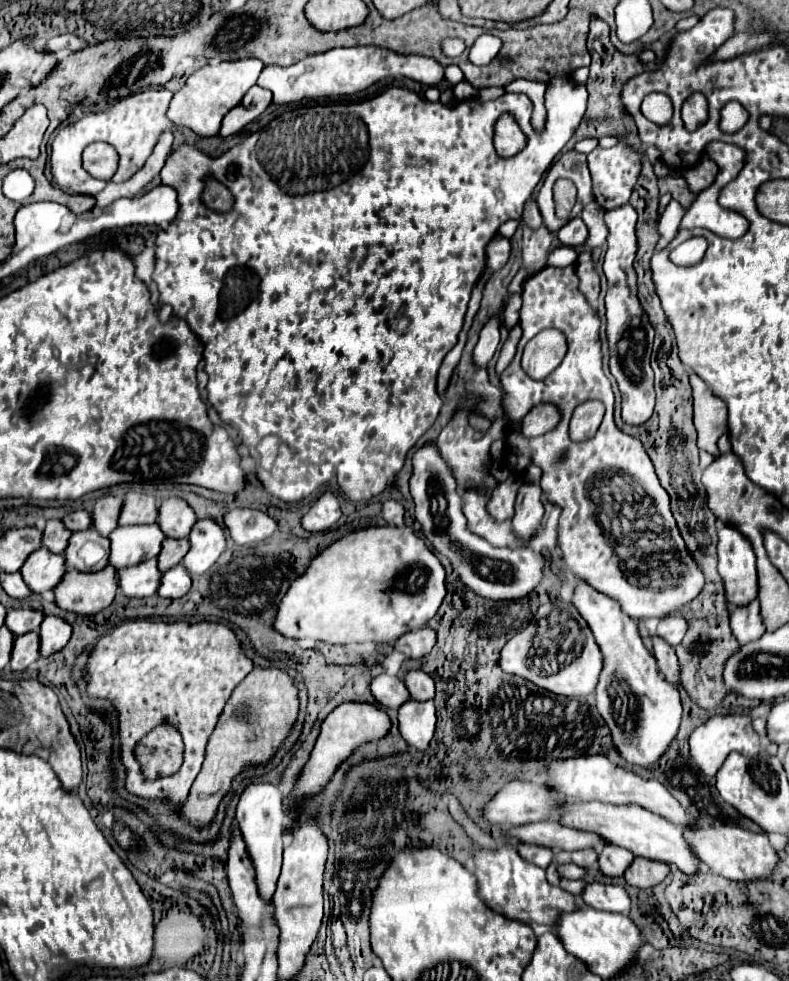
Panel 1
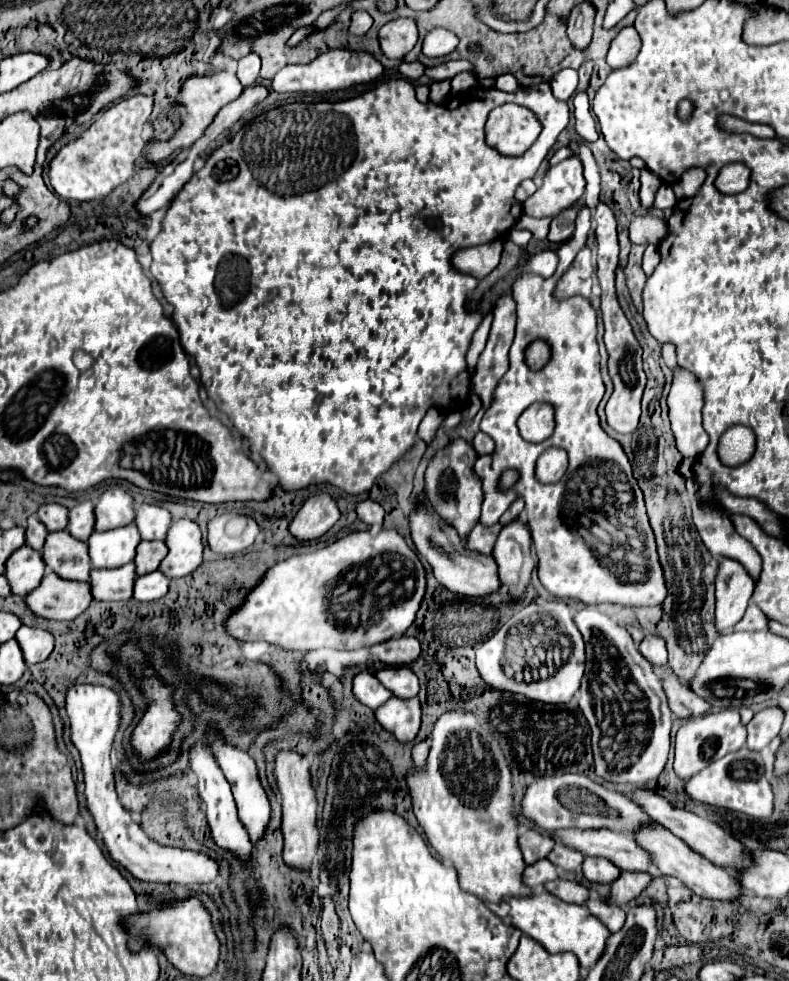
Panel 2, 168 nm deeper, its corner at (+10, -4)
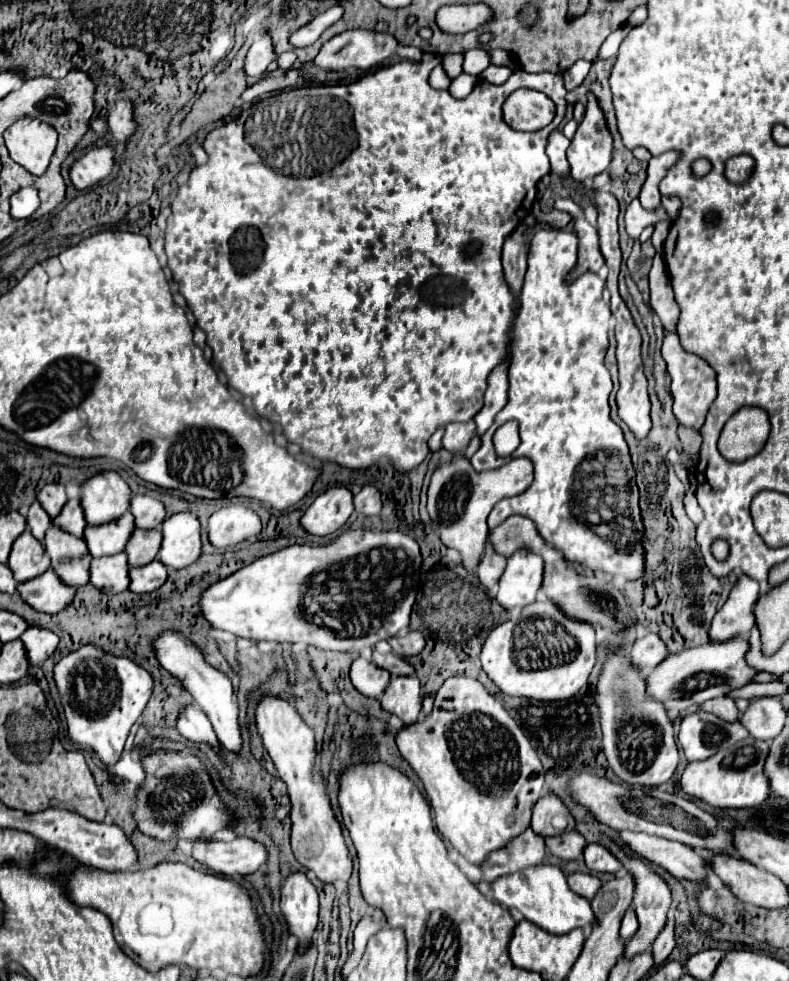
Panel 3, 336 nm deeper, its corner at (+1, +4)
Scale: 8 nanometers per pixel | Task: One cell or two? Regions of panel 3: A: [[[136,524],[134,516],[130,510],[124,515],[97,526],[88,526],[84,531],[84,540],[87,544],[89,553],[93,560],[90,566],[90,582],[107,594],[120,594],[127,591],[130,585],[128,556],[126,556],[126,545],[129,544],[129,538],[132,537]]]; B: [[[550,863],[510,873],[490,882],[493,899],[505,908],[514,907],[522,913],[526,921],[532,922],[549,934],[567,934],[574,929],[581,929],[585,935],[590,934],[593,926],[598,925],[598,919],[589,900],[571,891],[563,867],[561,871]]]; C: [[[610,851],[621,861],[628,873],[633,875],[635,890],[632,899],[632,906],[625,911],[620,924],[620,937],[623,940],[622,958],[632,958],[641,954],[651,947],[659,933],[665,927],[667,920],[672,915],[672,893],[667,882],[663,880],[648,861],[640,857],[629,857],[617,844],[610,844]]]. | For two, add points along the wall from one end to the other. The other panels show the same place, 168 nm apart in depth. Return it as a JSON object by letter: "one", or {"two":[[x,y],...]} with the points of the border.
{"A":{"two":[[124,552],[109,555],[94,558]]},"B":"one","C":{"two":[[632,906],[637,920],[636,931],[623,940]]}}

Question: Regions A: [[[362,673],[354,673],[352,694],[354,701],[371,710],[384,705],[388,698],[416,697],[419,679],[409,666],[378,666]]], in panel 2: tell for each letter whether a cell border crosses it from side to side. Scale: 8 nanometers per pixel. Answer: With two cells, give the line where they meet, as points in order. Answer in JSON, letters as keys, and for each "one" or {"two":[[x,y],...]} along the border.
{"A":{"two":[[372,670],[375,678],[393,695]]}}

